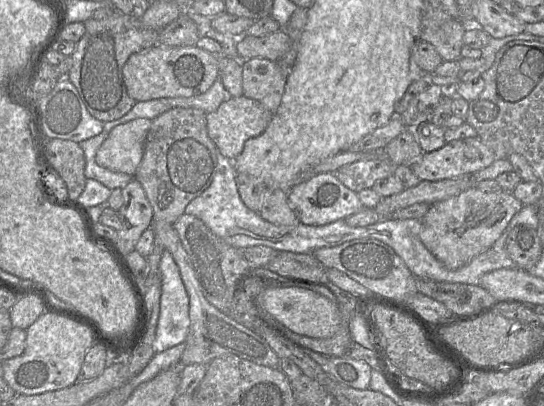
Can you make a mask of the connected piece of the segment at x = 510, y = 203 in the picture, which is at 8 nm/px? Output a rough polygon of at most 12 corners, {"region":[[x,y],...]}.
{"region":[[475,186],[430,205],[419,238],[447,269],[488,250],[523,206]]}

